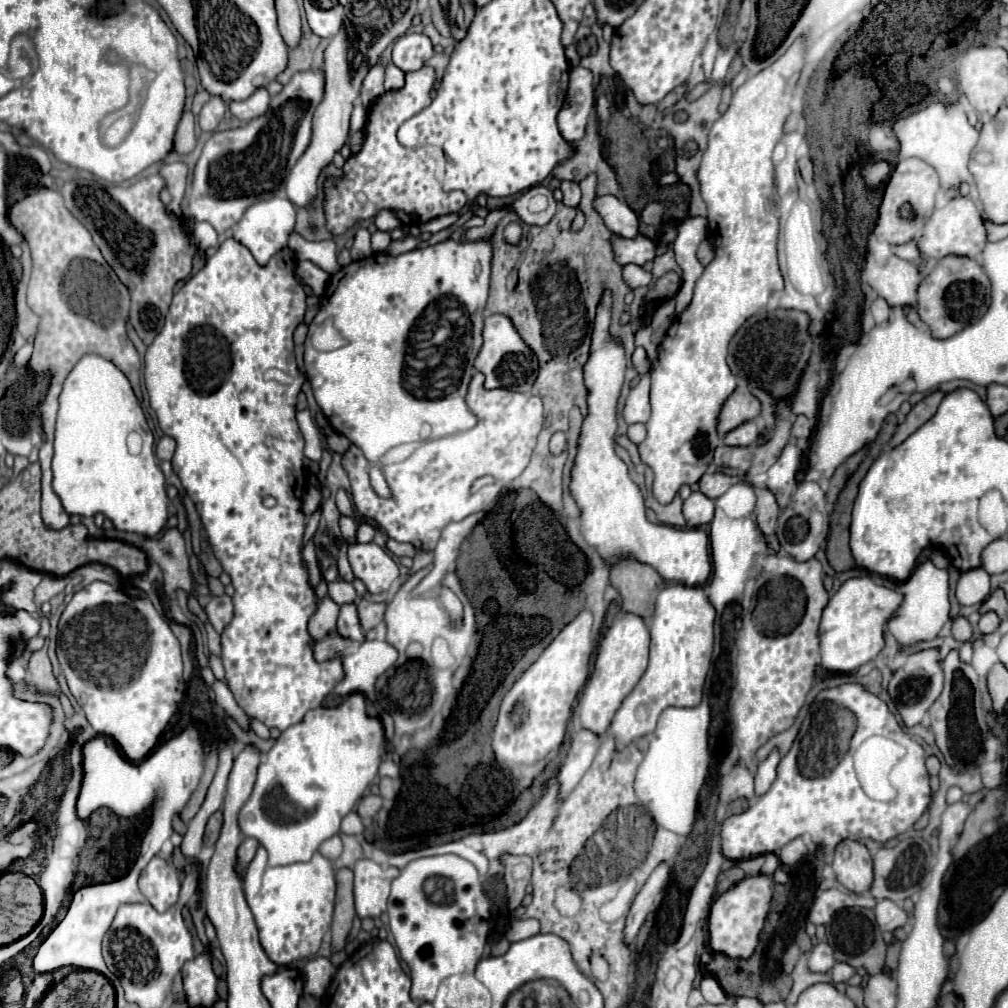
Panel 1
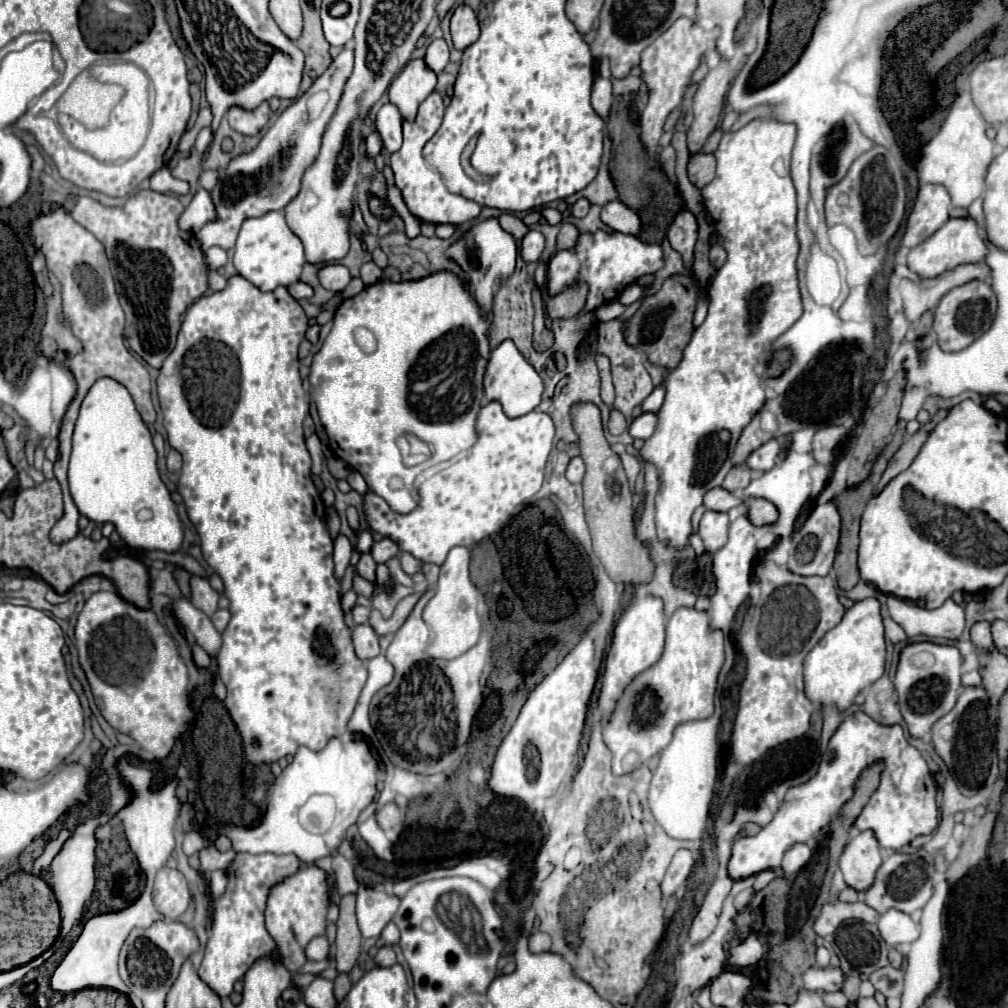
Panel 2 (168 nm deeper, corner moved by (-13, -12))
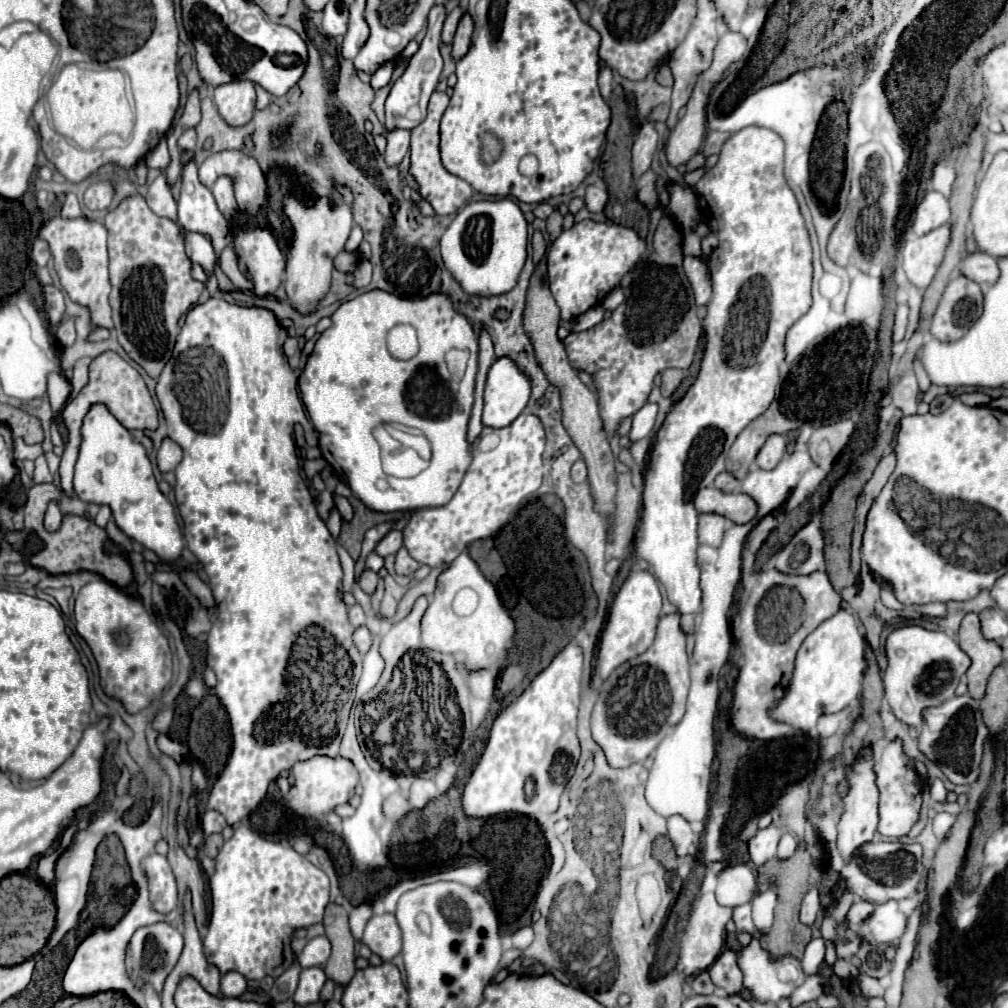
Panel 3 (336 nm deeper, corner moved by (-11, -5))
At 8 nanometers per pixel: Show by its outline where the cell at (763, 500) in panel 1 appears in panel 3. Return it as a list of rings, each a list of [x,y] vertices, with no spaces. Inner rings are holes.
[[[704,488],[694,500],[694,508],[700,514],[720,514],[734,524],[746,524],[756,516],[756,502],[748,494],[726,494],[718,488]]]

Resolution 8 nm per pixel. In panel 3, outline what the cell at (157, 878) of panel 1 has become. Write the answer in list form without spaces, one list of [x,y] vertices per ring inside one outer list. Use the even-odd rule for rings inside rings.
[[[150,854],[142,860],[142,870],[150,880],[150,902],[156,912],[168,914],[176,908],[178,902],[178,886],[174,872],[162,854]]]

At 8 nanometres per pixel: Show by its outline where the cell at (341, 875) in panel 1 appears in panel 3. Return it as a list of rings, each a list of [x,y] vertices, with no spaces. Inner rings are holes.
[[[328,904],[322,924],[326,930],[326,938],[332,944],[332,954],[324,966],[324,972],[336,984],[346,986],[356,972],[356,968],[354,968],[354,938],[348,928],[348,914],[342,906]]]

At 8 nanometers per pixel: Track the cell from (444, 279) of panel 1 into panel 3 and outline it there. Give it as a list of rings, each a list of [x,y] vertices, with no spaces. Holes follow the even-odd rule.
[[[366,292],[350,302],[344,302],[332,314],[332,324],[318,338],[314,352],[306,362],[304,374],[298,380],[298,388],[308,418],[314,424],[314,430],[318,432],[318,446],[322,450],[322,456],[334,468],[338,478],[350,486],[354,496],[360,502],[364,502],[368,510],[402,512],[402,510],[420,510],[428,506],[442,506],[454,496],[456,488],[460,486],[460,480],[464,478],[464,472],[468,470],[470,464],[470,444],[466,440],[466,428],[474,402],[476,370],[478,370],[478,336],[468,324],[468,318],[460,316],[452,308],[448,296],[404,300],[400,296],[388,296],[388,292]],[[396,324],[410,324],[418,332],[420,352],[408,362],[394,360],[386,350],[386,334]],[[452,348],[470,350],[470,360],[464,380],[460,380],[458,384],[450,384],[448,368],[444,362],[446,352]],[[392,422],[404,424],[408,428],[418,428],[432,444],[432,460],[430,466],[424,472],[420,472],[416,478],[408,480],[398,478],[398,490],[384,490],[378,484],[380,480],[384,480],[384,472],[382,472],[382,450],[378,442],[380,434],[376,434],[376,428],[378,424],[392,424]]]

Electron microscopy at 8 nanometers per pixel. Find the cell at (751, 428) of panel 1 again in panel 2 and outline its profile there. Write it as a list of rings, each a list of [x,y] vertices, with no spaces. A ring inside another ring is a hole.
[[[770,439],[768,443],[760,445],[750,453],[750,457],[746,459],[746,465],[754,471],[770,471],[776,463],[778,453],[780,453],[780,445],[776,443],[776,439]]]

